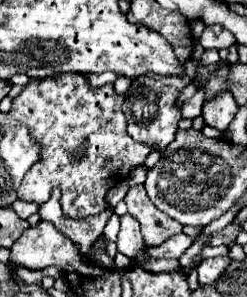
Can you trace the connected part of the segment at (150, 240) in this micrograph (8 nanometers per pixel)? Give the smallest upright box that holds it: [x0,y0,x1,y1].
[125,184,183,248]

